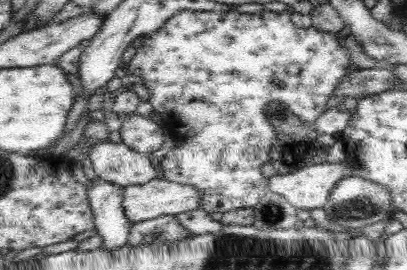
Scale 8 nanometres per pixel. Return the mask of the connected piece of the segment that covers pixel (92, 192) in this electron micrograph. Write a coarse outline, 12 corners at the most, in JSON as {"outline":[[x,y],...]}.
{"outline":[[97,176],[86,187],[94,225],[114,252],[128,243],[131,222],[123,189]]}

